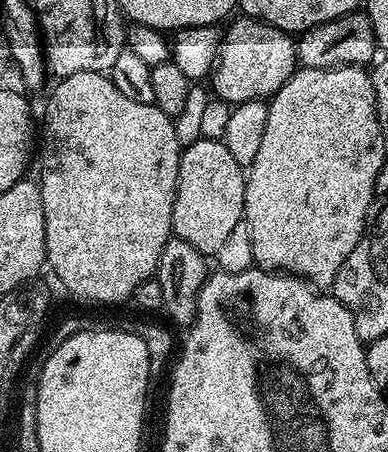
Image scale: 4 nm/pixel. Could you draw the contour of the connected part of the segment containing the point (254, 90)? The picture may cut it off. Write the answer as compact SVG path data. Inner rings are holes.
M232 18L230 20L231 28L228 31L224 30L221 35L219 58L209 76L209 84L211 83L212 89L215 90L212 91L214 98L224 99L226 103L232 105L258 99L270 100L271 96L277 94L281 89L281 85L285 85L285 81L289 81L289 77L293 77L293 73L300 66L296 40L280 27L263 23L260 19L238 18Z

